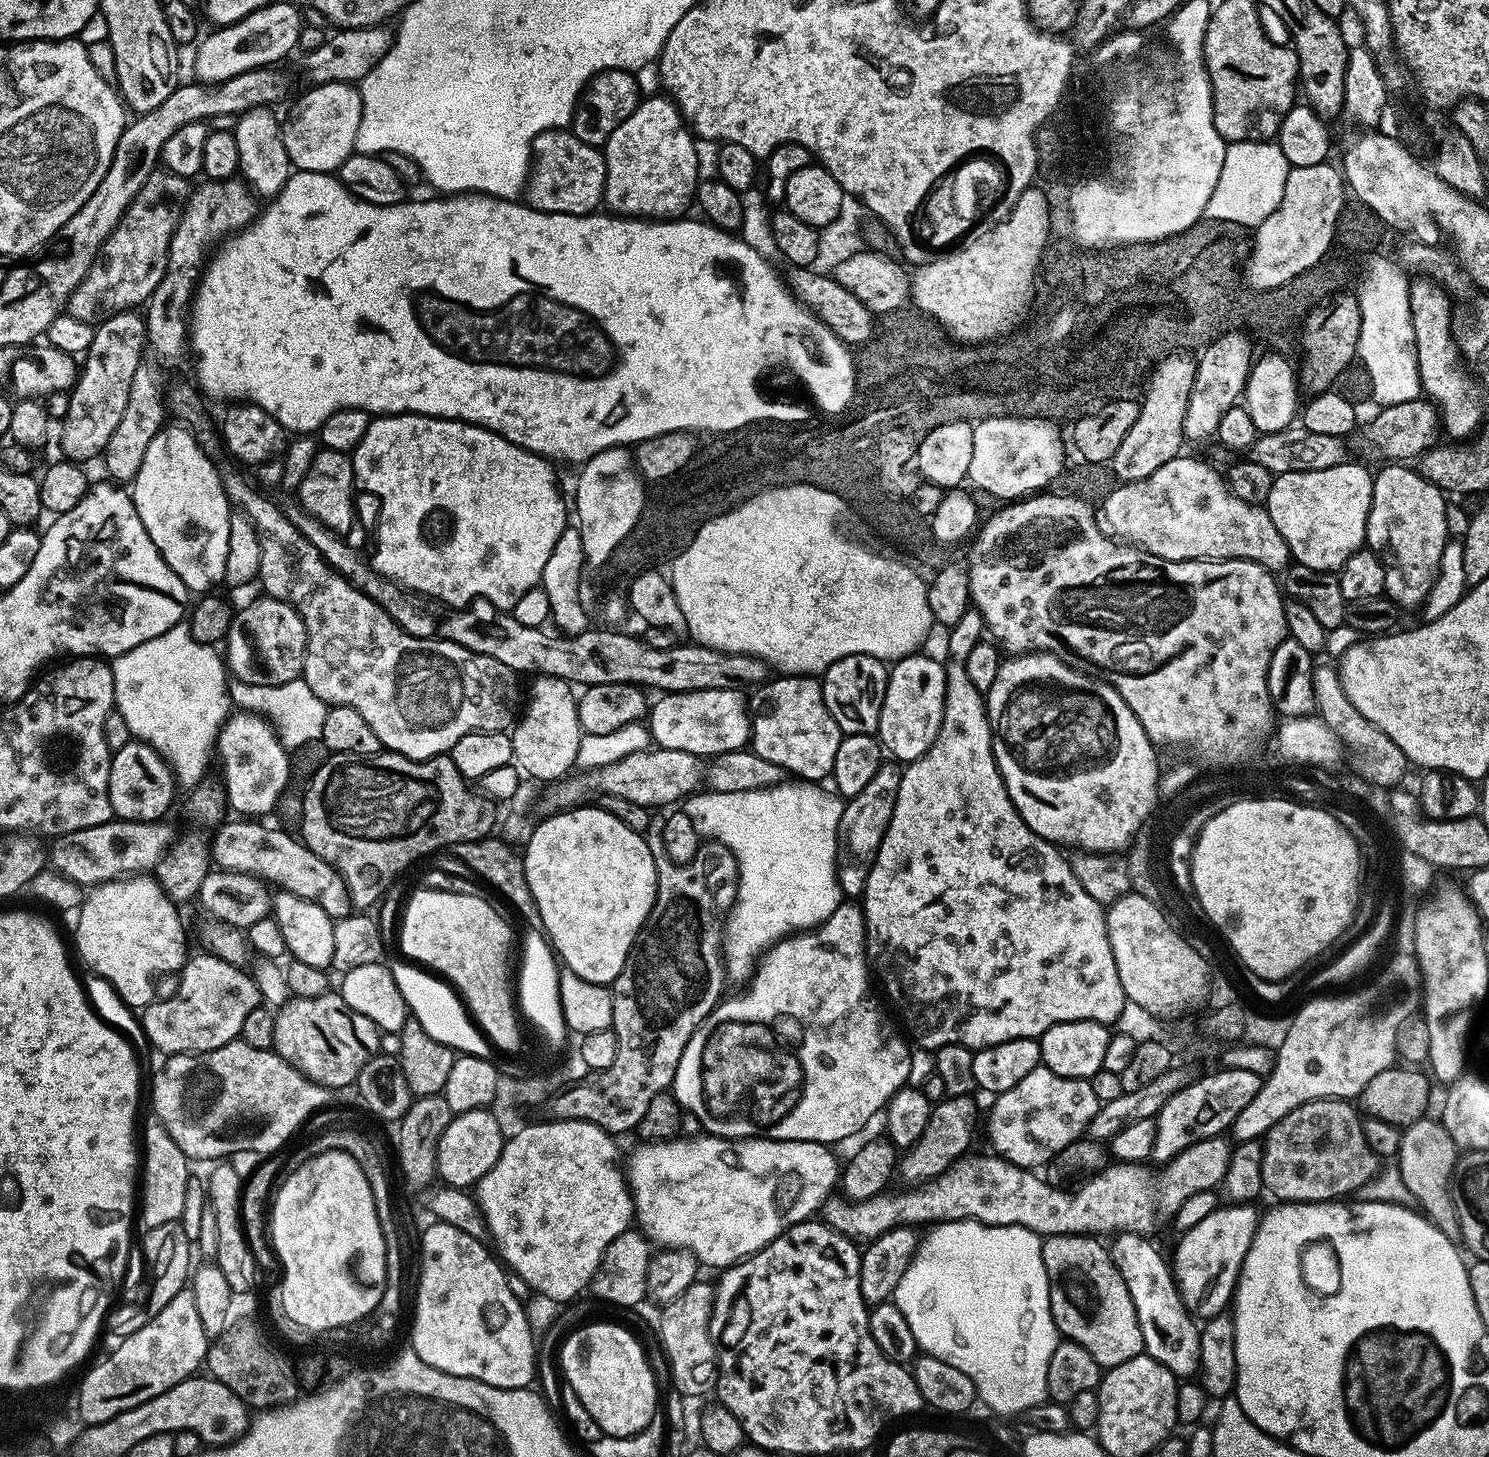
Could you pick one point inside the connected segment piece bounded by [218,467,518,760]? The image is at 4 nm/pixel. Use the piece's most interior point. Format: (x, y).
(351, 643)

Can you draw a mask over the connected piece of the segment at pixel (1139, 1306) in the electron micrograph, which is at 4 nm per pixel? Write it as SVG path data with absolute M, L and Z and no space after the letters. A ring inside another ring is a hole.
M1136 1232L1119 1233L1113 1240L1112 1261L1118 1274L1122 1274L1122 1282L1126 1282L1126 1290L1130 1290L1134 1314L1138 1314L1138 1326L1142 1326L1144 1352L1178 1378L1195 1377L1200 1370L1200 1328L1182 1302L1169 1257L1163 1256L1149 1237Z

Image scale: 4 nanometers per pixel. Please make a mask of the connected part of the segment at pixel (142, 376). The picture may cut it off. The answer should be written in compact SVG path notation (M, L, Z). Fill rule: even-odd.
M148 362L141 363L138 370L134 370L134 382L130 382L130 402L126 402L126 411L118 421L114 434L110 434L110 442L104 447L102 461L111 479L116 482L130 482L138 474L142 466L142 457L150 442L166 424L165 393L160 386L160 372L151 368Z

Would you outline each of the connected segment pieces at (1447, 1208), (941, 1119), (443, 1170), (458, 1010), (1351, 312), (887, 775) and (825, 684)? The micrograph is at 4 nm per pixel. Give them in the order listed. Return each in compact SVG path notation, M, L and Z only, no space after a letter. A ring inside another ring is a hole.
M1425 1116L1403 1129L1396 1155L1396 1167L1402 1176L1402 1182L1423 1215L1427 1216L1436 1228L1442 1230L1452 1243L1457 1243L1461 1236L1451 1194L1451 1176L1457 1159L1457 1146L1449 1139L1447 1130L1437 1119L1431 1120L1431 1117Z
M948 1096L937 1103L930 1114L930 1122L922 1132L922 1138L913 1148L907 1149L908 1160L901 1159L898 1164L899 1179L908 1182L927 1182L941 1176L949 1166L969 1151L972 1135L976 1132L978 1106L971 1096Z
M479 1108L453 1115L450 1126L442 1134L436 1151L436 1170L439 1179L447 1187L471 1189L491 1170L494 1162L504 1149L506 1132L503 1132L502 1122L494 1118L488 1108Z
M400 960L391 961L388 967L394 976L402 998L406 1002L409 1013L413 1019L418 1021L426 1034L458 1054L489 1059L493 1055L491 1053L494 1052L493 1047L473 1022L467 1007L456 990L447 981L426 971L423 967L408 960Z
M1353 294L1335 295L1328 308L1314 308L1303 321L1302 330L1302 370L1298 372L1299 389L1308 396L1317 396L1329 391L1340 375L1355 358L1361 330L1361 310L1357 297Z
M884 762L881 763L878 774L870 778L866 790L845 803L842 818L838 822L836 839L836 880L840 883L840 891L845 897L860 898L864 895L864 887L870 878L878 846L882 846L882 838L894 814L894 802L898 802L898 786L902 786L901 765Z
M850 654L834 662L822 673L822 694L826 710L830 710L830 718L838 722L841 733L849 736L879 733L889 671L889 665L883 660L866 654Z

